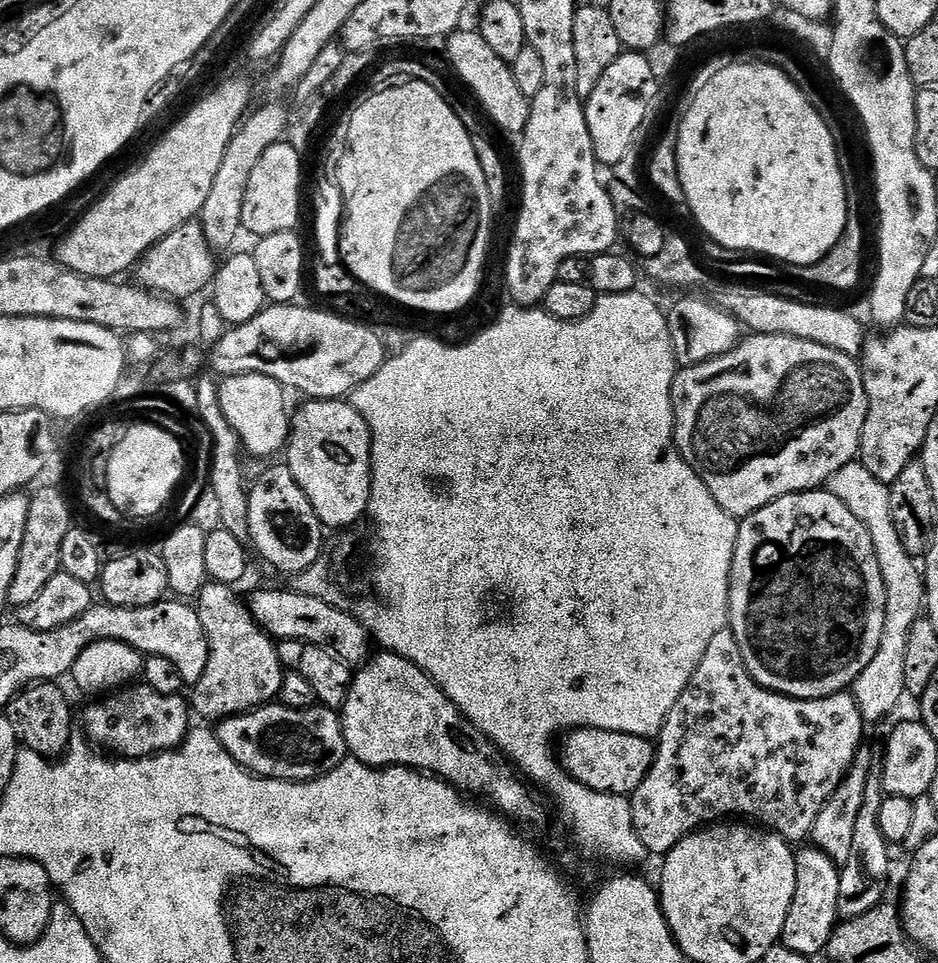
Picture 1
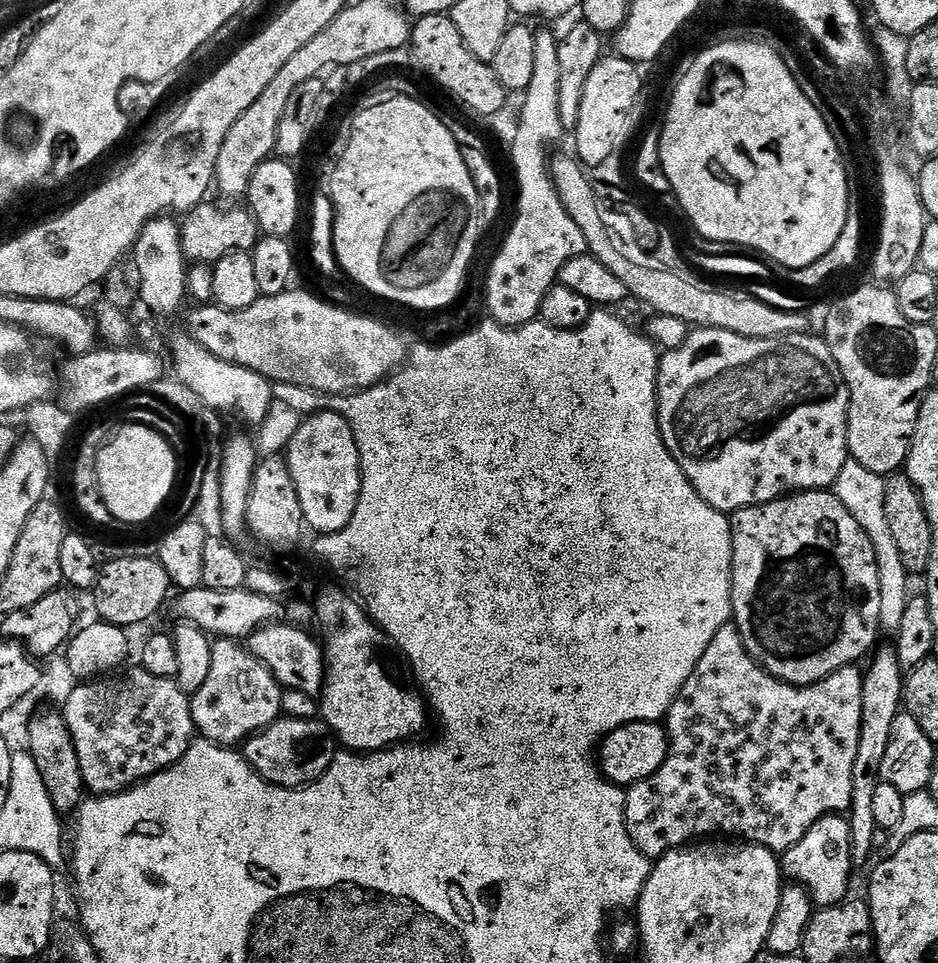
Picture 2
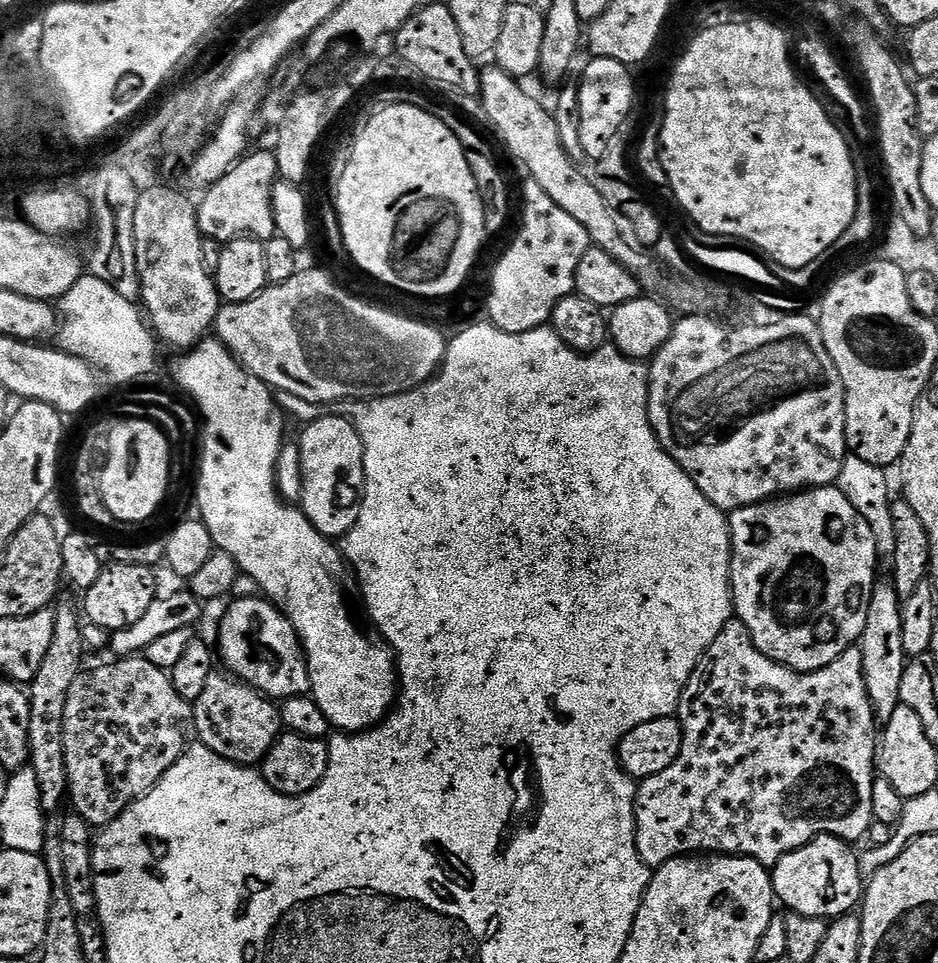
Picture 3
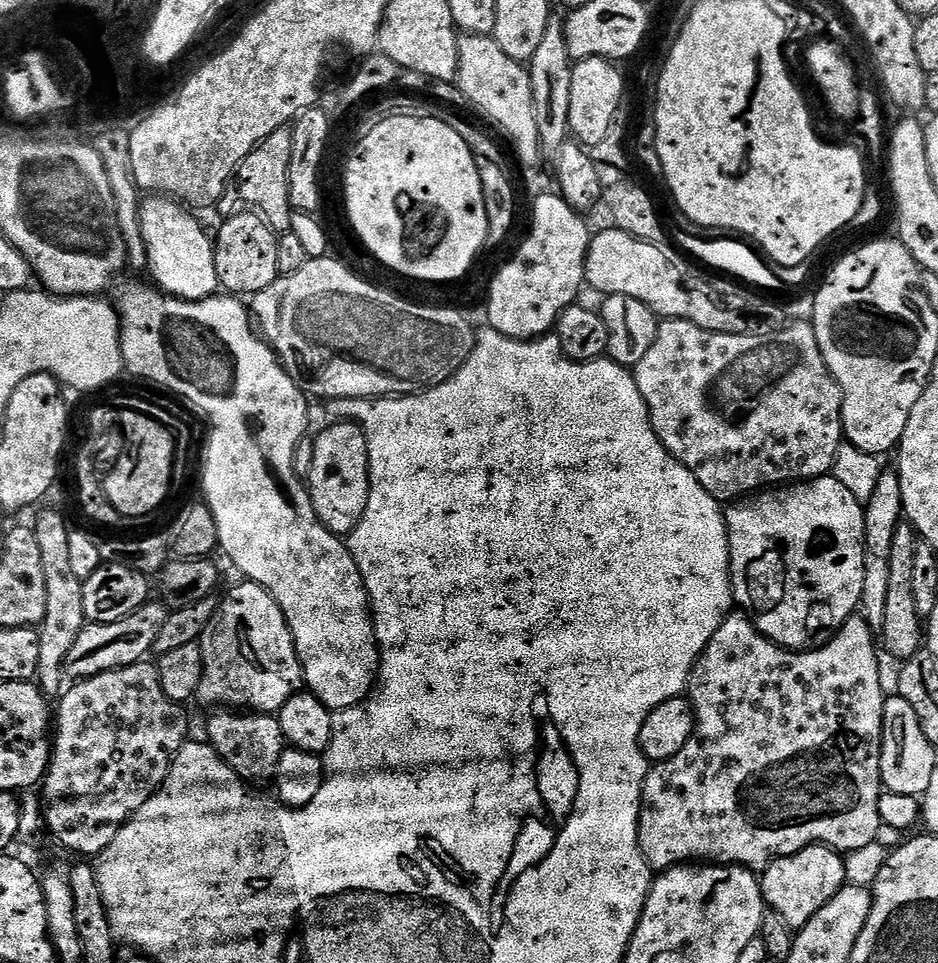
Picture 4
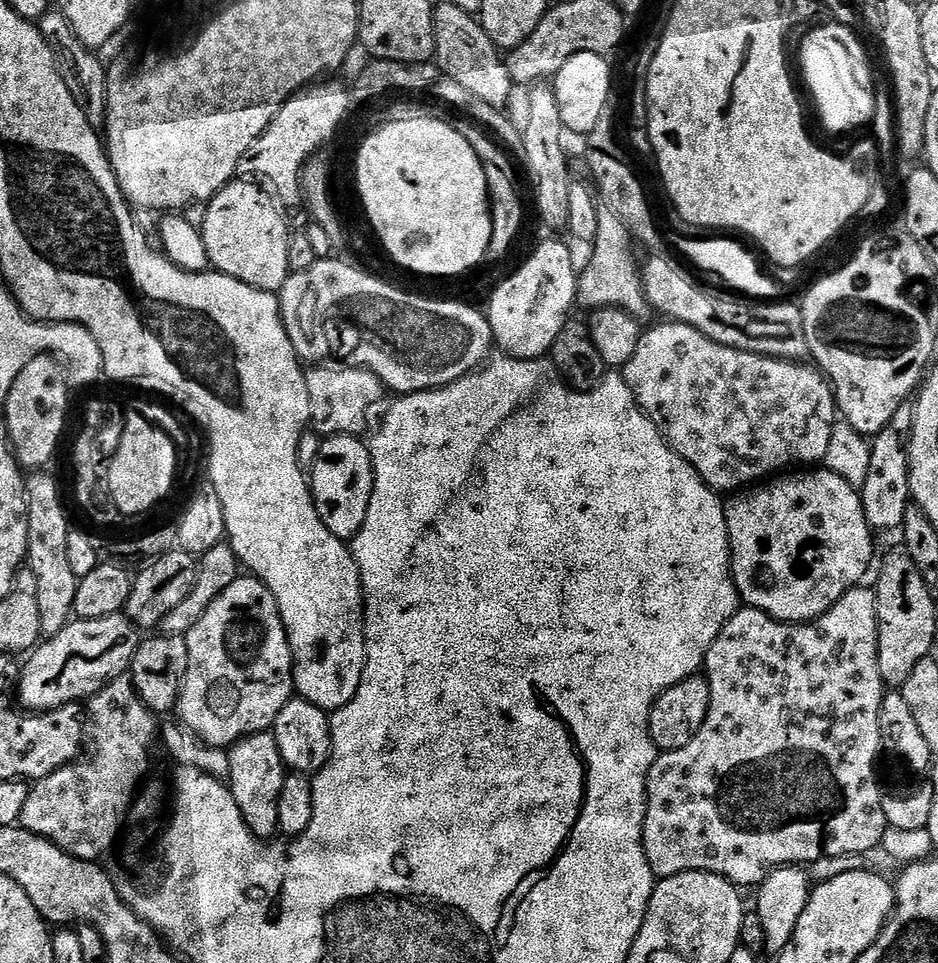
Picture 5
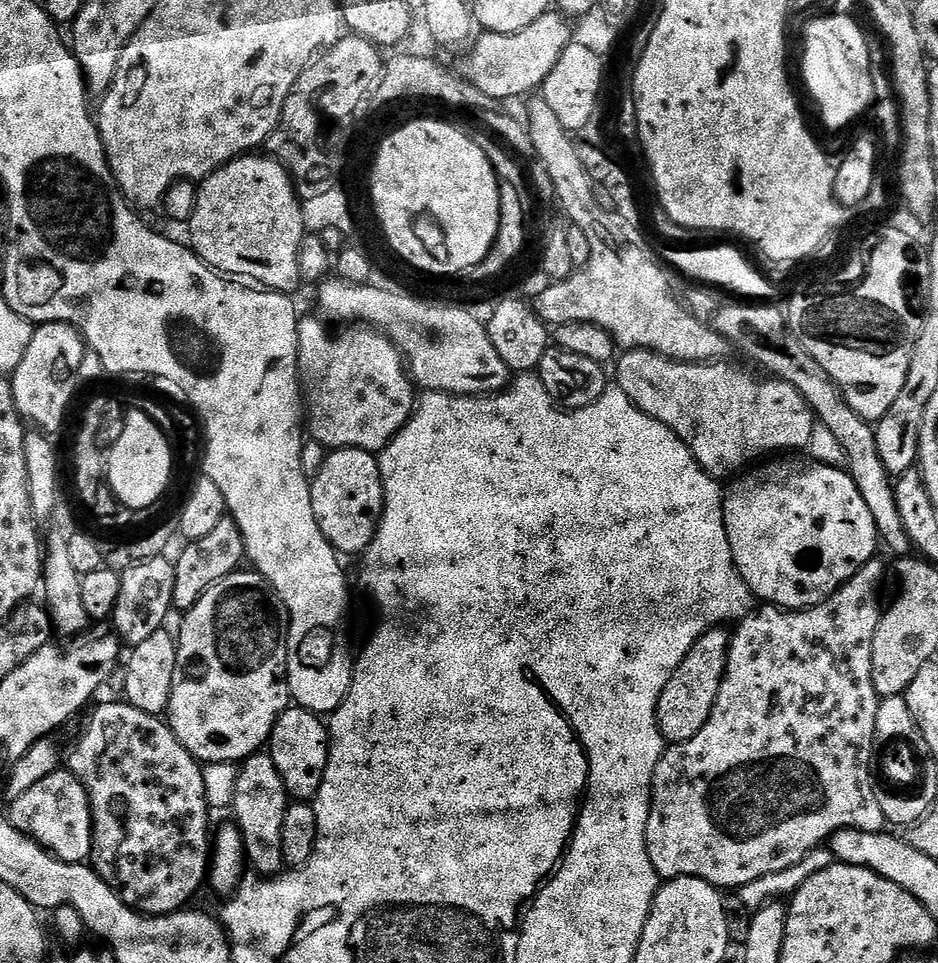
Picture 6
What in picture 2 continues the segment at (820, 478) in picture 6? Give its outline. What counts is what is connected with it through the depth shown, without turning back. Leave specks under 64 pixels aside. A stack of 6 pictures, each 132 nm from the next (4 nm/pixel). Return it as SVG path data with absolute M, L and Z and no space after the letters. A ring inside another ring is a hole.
M831 491L797 492L735 513L732 520L732 615L748 652L771 676L787 684L803 686L816 684L839 668L855 665L860 662L856 660L867 657L877 647L876 631L882 628L881 610L874 546L862 526L854 522L850 510L846 510Z

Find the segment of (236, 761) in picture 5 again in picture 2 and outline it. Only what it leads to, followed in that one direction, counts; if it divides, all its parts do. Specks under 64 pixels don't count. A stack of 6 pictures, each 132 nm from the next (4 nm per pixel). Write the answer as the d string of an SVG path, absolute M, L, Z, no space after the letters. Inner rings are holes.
M220 638L212 645L210 674L206 682L191 693L192 721L203 739L219 744L221 748L235 749L281 719L283 697L284 692L272 671L253 652L239 640Z

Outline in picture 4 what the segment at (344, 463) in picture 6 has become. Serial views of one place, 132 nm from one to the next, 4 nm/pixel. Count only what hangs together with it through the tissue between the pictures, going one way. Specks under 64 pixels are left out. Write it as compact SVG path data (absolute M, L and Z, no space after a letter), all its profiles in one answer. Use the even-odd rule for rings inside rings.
M356 422L343 423L330 425L320 437L312 440L314 456L306 477L306 487L308 495L312 497L312 511L315 519L320 519L332 531L329 533L340 538L347 537L348 533L354 530L354 526L358 526L368 501L368 451L364 429Z

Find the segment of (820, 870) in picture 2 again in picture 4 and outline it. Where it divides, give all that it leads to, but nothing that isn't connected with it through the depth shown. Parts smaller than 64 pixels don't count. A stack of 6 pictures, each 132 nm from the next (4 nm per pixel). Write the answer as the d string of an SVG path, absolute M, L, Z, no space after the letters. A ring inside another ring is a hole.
M811 844L793 856L773 859L762 873L760 889L764 892L765 905L779 914L788 928L798 930L806 926L845 883L844 856L825 844Z

